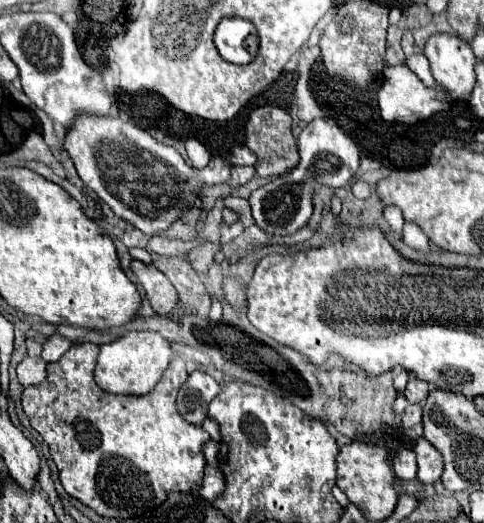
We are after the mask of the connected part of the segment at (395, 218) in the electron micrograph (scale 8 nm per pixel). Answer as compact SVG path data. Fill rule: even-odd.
M387 205L385 207L385 219L389 221L389 225L391 225L391 231L395 231L395 233L401 233L401 229L403 229L403 213L401 213L401 209L399 207L395 207L395 205Z

